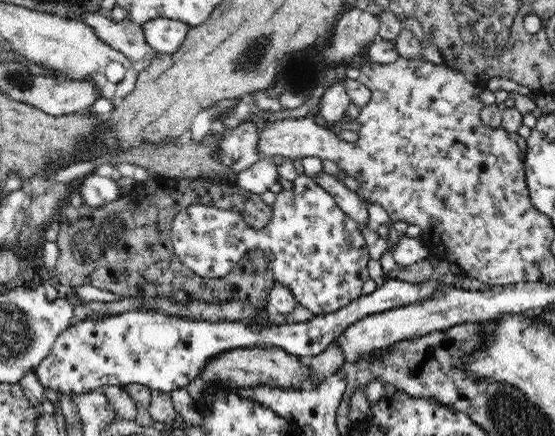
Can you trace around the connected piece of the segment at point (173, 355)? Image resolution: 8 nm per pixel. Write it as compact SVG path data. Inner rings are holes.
M386 280L382 287L377 287L372 293L364 294L335 311L315 316L309 321L276 325L246 325L245 323L188 321L156 312L144 310L125 311L114 316L106 316L103 320L82 320L66 328L56 339L51 353L34 369L42 387L50 387L57 392L70 396L83 394L99 389L103 385L125 387L129 383L140 383L150 389L158 389L169 393L173 389L185 388L190 381L200 378L202 369L218 354L230 352L237 348L254 346L274 347L295 356L316 356L323 353L343 333L343 331L359 319L369 315L404 307L433 296L438 290L445 288L444 282L429 280L422 284L409 283L403 280Z

